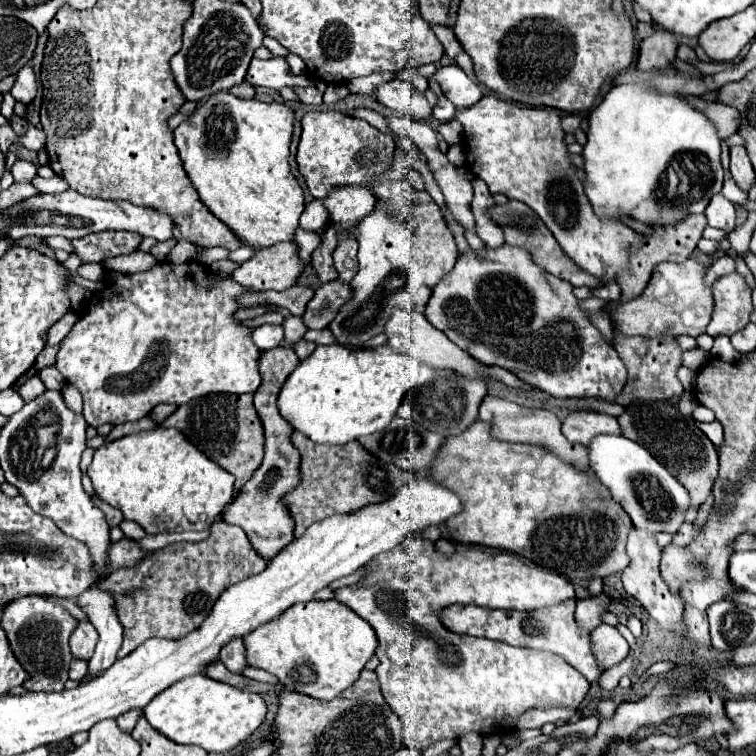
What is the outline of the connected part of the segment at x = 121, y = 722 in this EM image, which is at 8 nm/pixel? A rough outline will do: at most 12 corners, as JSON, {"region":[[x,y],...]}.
{"region":[[130,710],[116,722],[122,730],[132,732],[142,710]]}

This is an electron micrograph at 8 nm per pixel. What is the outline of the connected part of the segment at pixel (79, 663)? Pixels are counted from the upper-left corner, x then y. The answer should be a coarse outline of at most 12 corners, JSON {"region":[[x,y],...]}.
{"region":[[72,657],[69,678],[81,682],[87,674],[88,662]]}

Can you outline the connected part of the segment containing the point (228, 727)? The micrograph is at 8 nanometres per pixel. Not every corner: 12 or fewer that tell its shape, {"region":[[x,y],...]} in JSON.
{"region":[[188,676],[144,716],[178,744],[228,752],[266,718],[260,694]]}

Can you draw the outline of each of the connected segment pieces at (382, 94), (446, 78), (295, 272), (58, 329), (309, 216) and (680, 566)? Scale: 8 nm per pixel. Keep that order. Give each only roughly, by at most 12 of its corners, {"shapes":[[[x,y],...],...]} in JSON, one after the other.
{"shapes":[[[408,80],[376,86],[372,98],[382,106],[422,120],[432,106]],[[456,64],[432,78],[456,108],[474,106],[480,86]],[[298,244],[256,250],[232,272],[254,292],[284,290],[304,266]],[[70,306],[66,316],[48,330],[48,344],[58,342],[78,320]],[[312,200],[300,216],[304,230],[318,232],[328,222],[322,200]],[[668,544],[660,572],[672,592],[682,582],[702,580],[688,548]]]}

